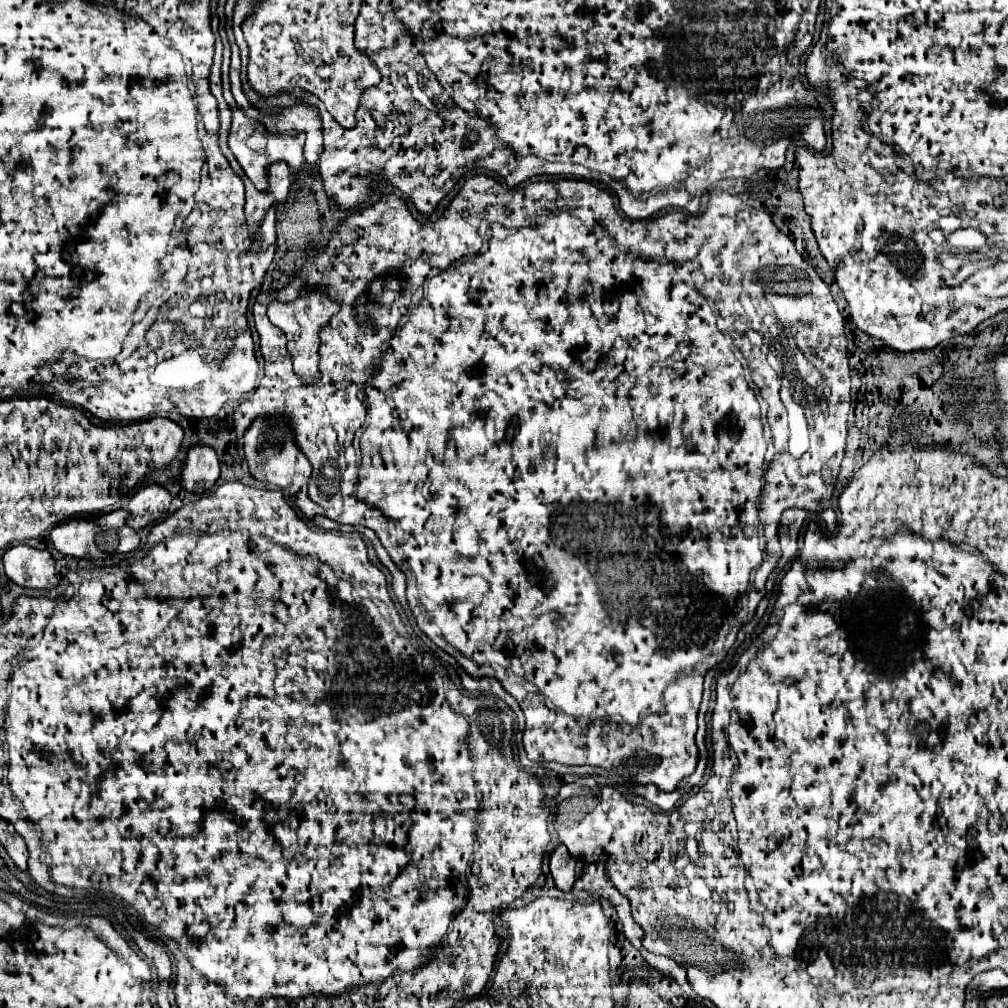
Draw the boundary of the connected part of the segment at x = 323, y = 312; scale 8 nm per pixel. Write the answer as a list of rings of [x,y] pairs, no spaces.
[[[324,289],[306,291],[298,299],[290,301],[290,303],[274,301],[272,305],[268,305],[270,321],[286,333],[288,351],[294,357],[294,371],[300,373],[306,379],[312,379],[318,373],[318,341],[320,341],[318,331],[322,329],[322,325],[326,325],[330,321],[330,317],[334,313],[338,313],[338,309],[340,307],[326,295]]]

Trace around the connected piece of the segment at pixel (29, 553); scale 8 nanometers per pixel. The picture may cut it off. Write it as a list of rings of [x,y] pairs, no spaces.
[[[16,545],[4,553],[4,571],[10,581],[26,589],[52,589],[52,579],[58,579],[52,555],[46,549],[34,549],[28,545]]]

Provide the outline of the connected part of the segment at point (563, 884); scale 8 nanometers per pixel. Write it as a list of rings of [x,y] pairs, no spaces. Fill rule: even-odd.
[[[558,845],[550,855],[550,873],[556,881],[556,887],[564,893],[572,891],[574,883],[582,875],[582,867],[584,867],[582,861],[576,861],[574,857],[570,857],[564,845]]]

